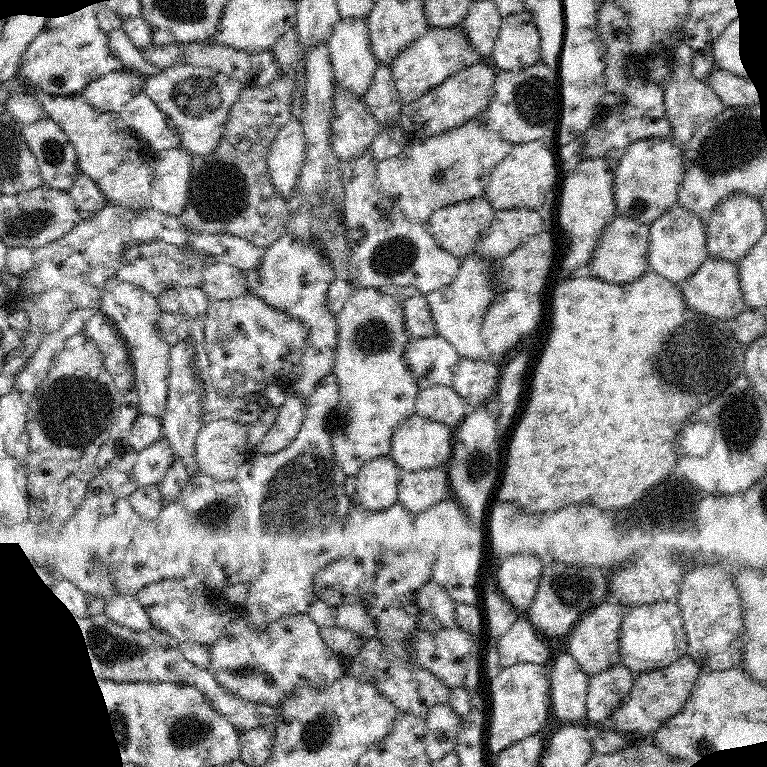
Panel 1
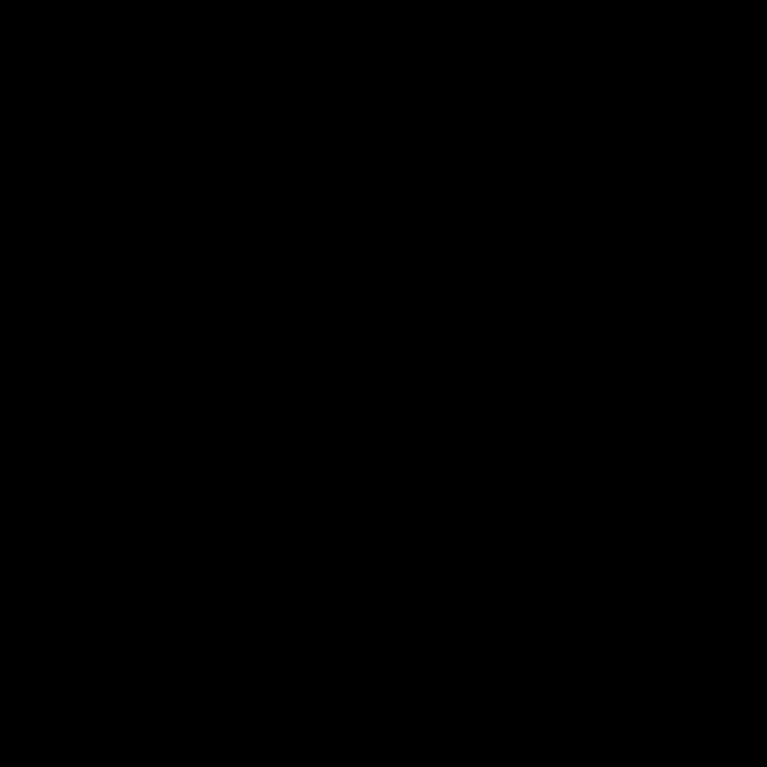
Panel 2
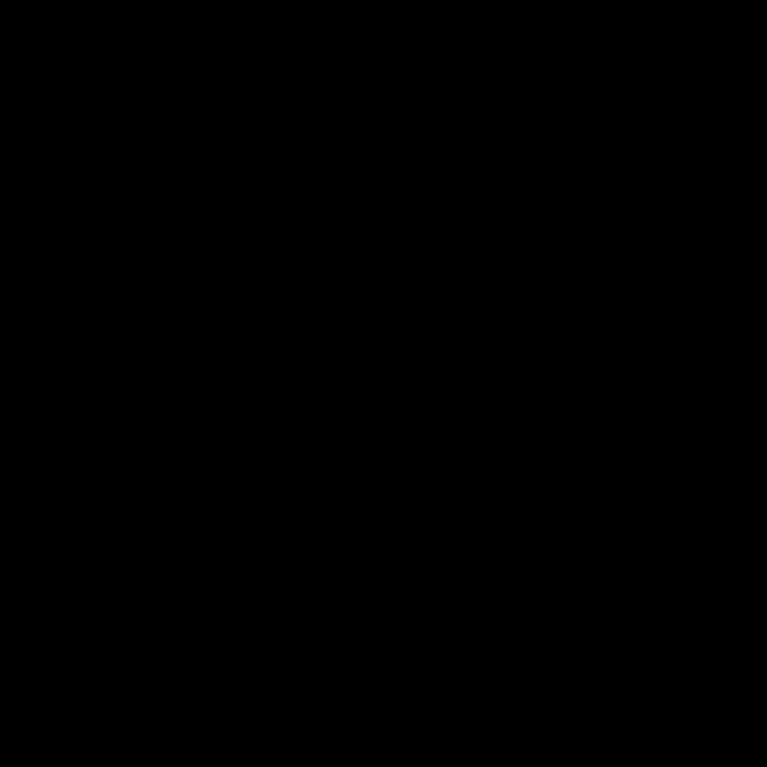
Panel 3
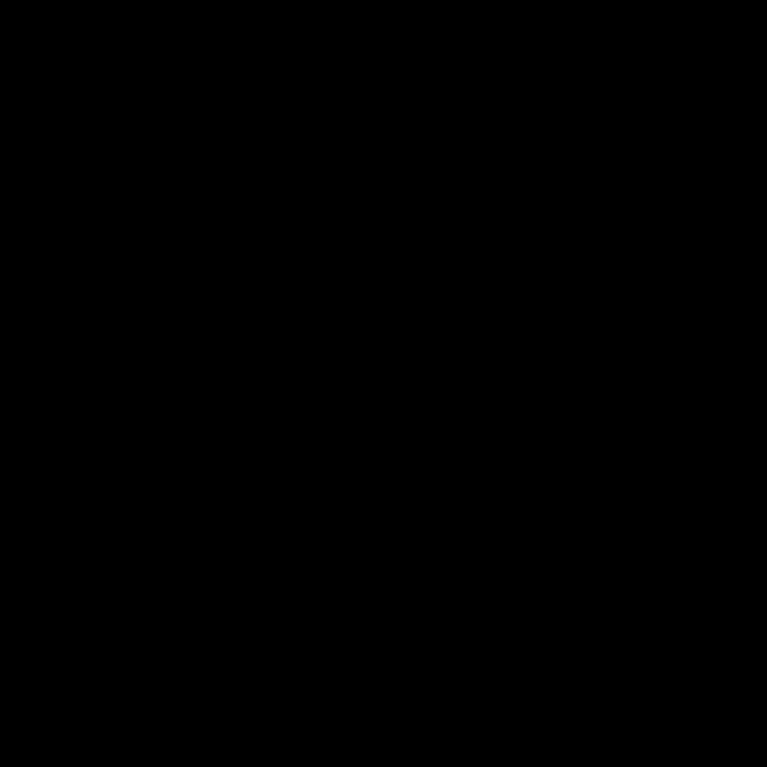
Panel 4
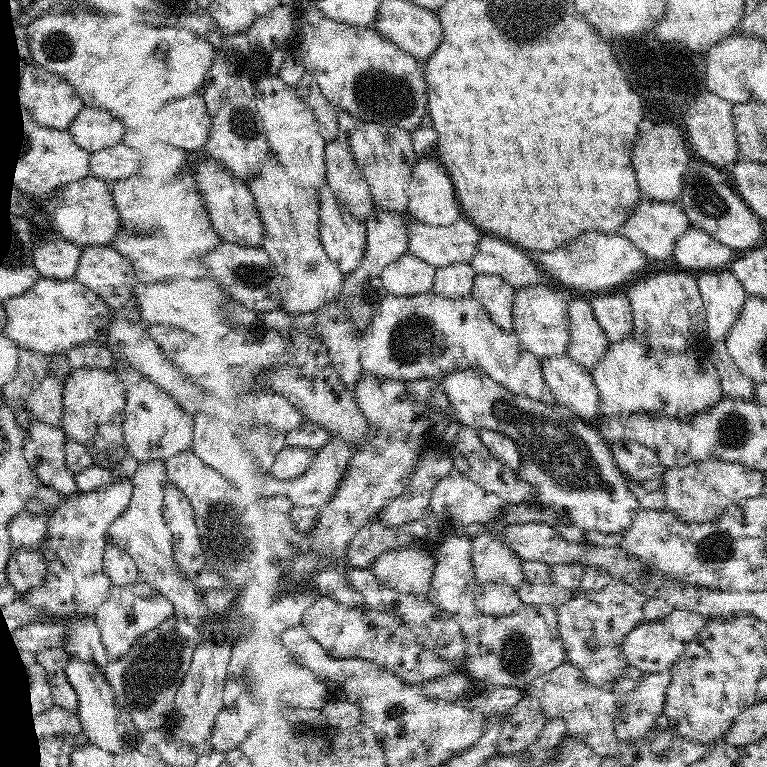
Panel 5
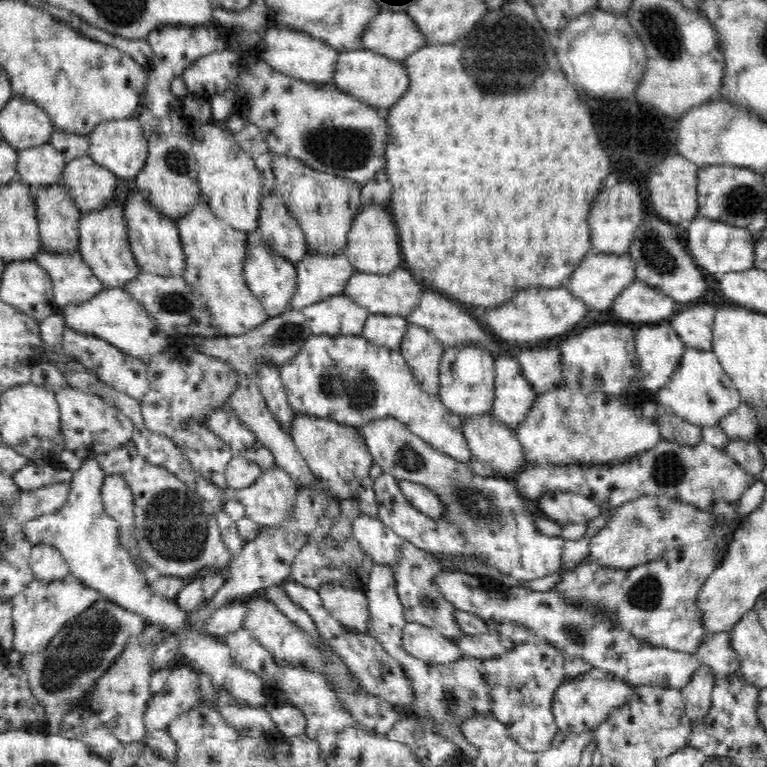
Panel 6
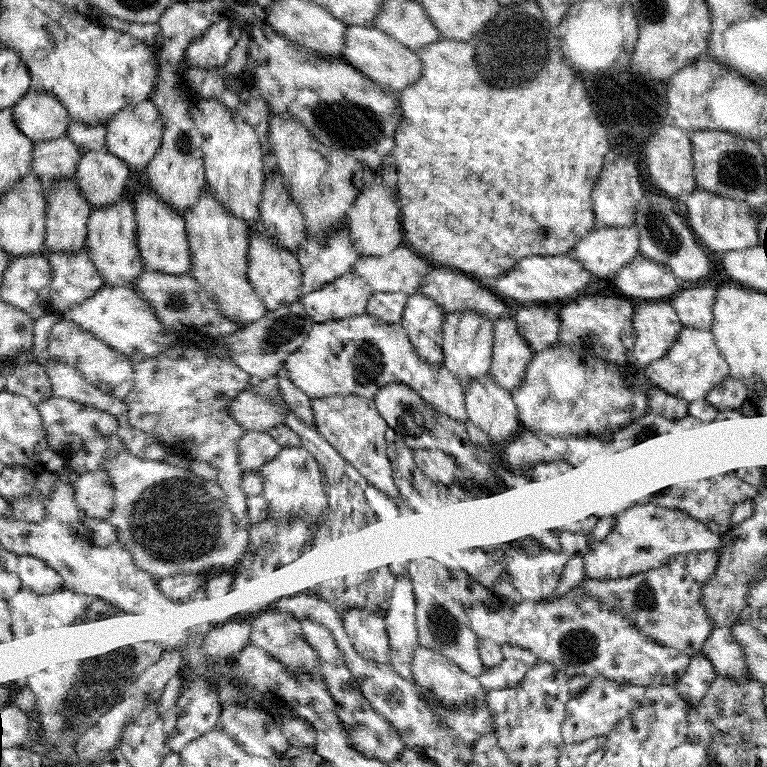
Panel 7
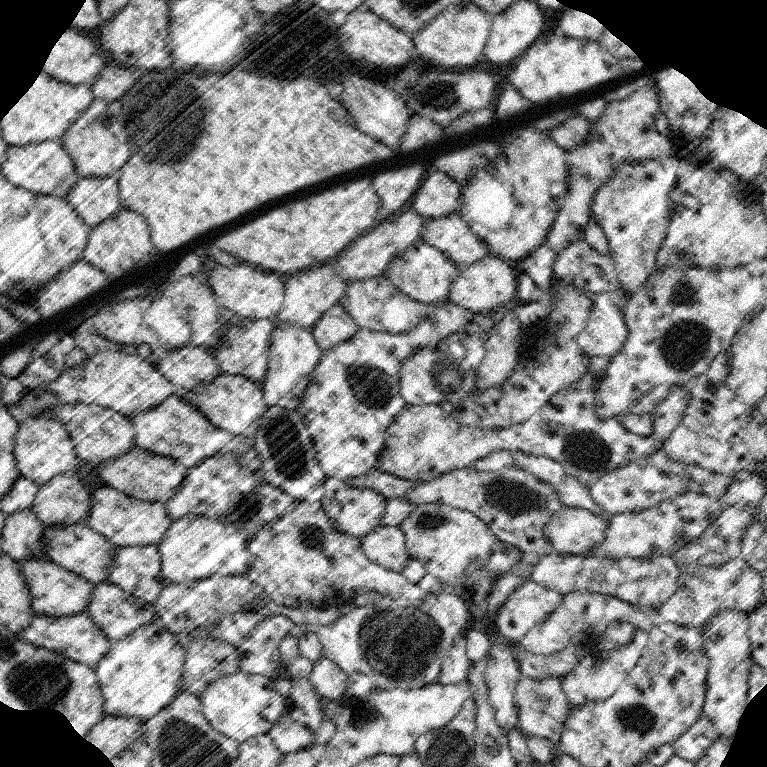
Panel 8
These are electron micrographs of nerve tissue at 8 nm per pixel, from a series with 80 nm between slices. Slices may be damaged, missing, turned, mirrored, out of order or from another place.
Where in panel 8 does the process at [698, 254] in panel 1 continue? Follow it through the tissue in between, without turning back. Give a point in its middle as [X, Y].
[94, 199]

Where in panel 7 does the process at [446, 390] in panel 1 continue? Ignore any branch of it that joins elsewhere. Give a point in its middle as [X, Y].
[424, 321]

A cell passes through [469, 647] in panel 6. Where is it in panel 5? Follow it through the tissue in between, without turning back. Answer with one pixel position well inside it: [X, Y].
[546, 594]

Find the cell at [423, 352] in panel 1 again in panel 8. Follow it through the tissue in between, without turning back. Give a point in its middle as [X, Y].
[337, 326]

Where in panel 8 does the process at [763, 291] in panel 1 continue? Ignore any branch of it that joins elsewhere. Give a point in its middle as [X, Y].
[37, 106]

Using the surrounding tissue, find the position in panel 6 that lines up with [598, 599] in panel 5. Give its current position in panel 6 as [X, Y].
[523, 652]

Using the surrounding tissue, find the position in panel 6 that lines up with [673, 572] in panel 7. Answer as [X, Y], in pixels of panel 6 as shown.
[681, 565]

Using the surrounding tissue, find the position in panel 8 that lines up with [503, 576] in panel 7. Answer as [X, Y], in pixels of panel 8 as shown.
[579, 365]

